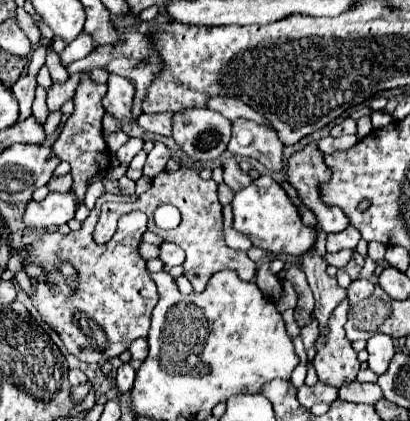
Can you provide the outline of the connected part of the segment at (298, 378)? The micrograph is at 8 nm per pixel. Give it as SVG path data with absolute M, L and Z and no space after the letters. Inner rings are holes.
M300 337L294 339L294 345L296 345L296 351L298 351L298 355L300 355L300 363L298 363L298 367L294 369L294 373L292 373L292 385L294 385L294 387L300 387L300 385L304 383L304 377L306 377L306 363L308 363L308 359L306 359L306 351L304 351L304 347L302 347L302 339L300 339Z

